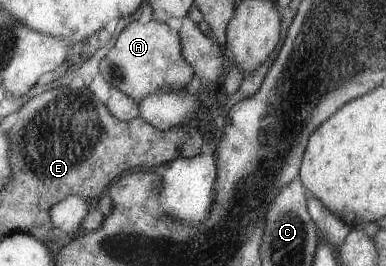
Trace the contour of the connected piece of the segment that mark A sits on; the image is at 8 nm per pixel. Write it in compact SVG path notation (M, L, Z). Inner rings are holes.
M153 18L145 24L131 21L117 35L107 54L99 58L98 73L111 88L116 88L137 101L158 91L179 91L193 77L191 67L183 60L179 39L177 31Z

